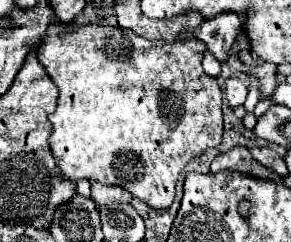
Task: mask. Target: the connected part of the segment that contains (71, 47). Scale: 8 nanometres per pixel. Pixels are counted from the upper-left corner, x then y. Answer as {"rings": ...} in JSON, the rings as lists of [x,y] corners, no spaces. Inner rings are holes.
{"rings":[[[51,24],[37,56],[59,88],[57,110],[49,116],[53,124],[49,144],[61,172],[75,182],[87,178],[119,184],[151,208],[169,208],[177,178],[187,162],[203,150],[219,146],[223,136],[221,88],[217,80],[203,72],[203,52],[205,44],[201,40],[161,42],[115,26],[71,28],[69,24]]]}

